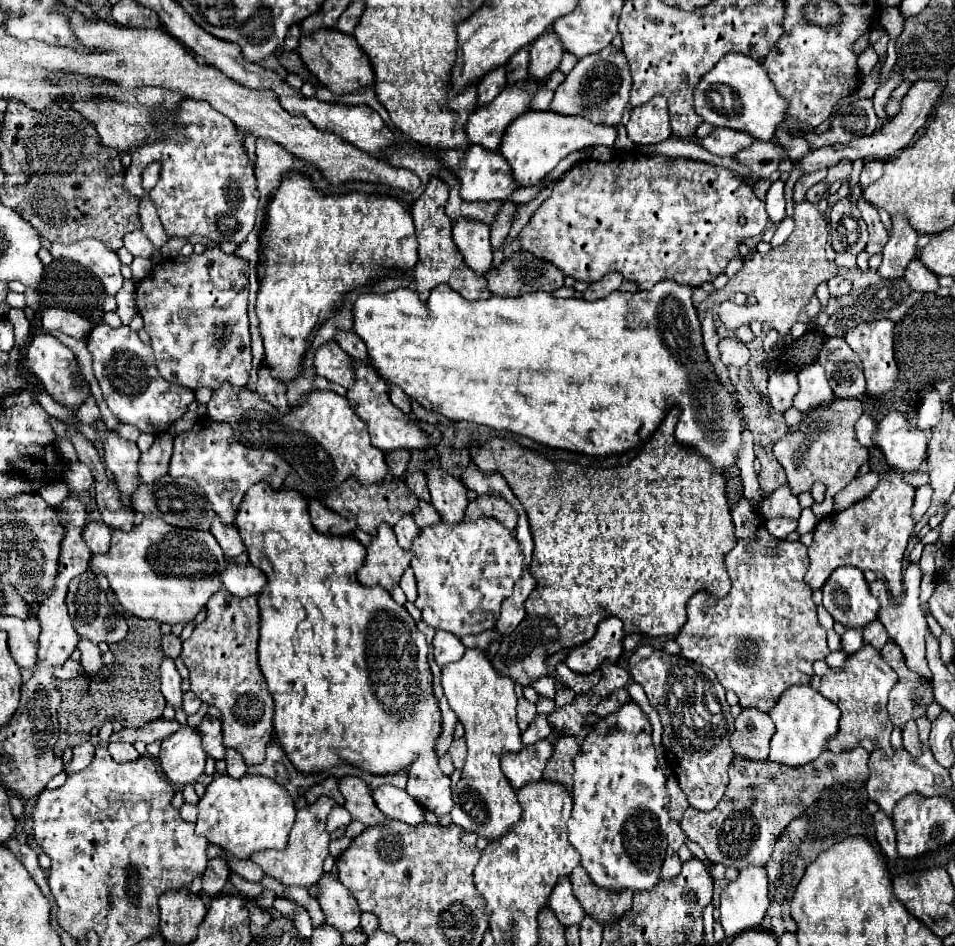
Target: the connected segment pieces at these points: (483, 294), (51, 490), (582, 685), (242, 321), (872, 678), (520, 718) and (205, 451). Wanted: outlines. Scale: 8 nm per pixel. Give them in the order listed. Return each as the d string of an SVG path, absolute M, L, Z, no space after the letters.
M433 177L431 183L427 185L425 193L411 205L411 215L413 215L413 221L415 221L415 233L417 233L417 241L419 241L419 261L417 261L415 269L413 269L415 291L419 293L421 301L427 301L429 291L435 285L447 283L451 289L461 293L465 299L471 299L471 301L489 299L491 293L487 289L485 277L477 277L477 273L473 273L463 263L463 257L461 257L461 253L457 253L455 243L451 239L453 221L445 215L447 191L449 191L449 187L439 177Z
M55 481L55 483L43 485L43 487L39 489L39 495L41 495L47 503L51 503L53 509L59 509L61 503L69 497L69 489L67 489L67 485L65 485L63 481Z
M559 663L557 665L557 673L561 677L563 683L567 683L575 693L587 693L593 689L593 685L599 683L601 679L601 669L589 673L589 675L577 675L573 671L569 671L569 667L565 663Z
M219 247L205 249L201 255L179 255L161 263L161 275L149 275L137 285L137 311L145 321L145 331L151 337L155 365L159 375L175 385L199 389L217 389L221 383L245 387L251 373L251 339L247 319L247 277L249 265L237 255L227 255Z
M863 645L857 653L849 655L843 671L831 669L825 677L821 677L819 693L841 709L839 733L837 737L833 737L833 741L829 741L829 751L841 753L861 745L867 753L871 753L873 749L883 749L887 757L893 755L893 747L889 743L893 723L887 717L887 695L895 687L895 683L897 675L893 673L893 669L875 649L869 649L869 645Z
M519 699L519 705L517 705L517 723L519 723L521 733L529 727L529 723L533 721L535 715L537 715L535 703L529 703L527 699Z
M201 417L189 431L175 435L175 449L169 465L171 477L191 477L195 479L207 493L213 511L221 517L225 525L235 525L237 509L243 501L247 489L259 481L269 483L273 489L281 489L289 463L271 449L249 449L241 445L229 423L211 421L209 417Z

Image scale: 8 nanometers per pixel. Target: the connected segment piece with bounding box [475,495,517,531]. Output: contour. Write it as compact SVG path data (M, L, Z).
M481 495L475 499L477 503L477 511L483 517L493 517L497 521L501 521L505 525L505 529L513 531L517 525L517 513L513 513L511 505L505 503L499 497L489 497L489 495Z

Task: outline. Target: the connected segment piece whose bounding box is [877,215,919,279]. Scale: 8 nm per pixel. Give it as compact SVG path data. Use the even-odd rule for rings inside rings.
M897 215L893 217L893 235L889 237L883 249L883 263L877 273L883 279L899 279L903 277L909 261L915 257L917 249L917 231L907 225L907 217Z

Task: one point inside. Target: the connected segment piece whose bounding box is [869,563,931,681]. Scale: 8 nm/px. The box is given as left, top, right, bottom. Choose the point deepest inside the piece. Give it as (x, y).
(902, 616)

